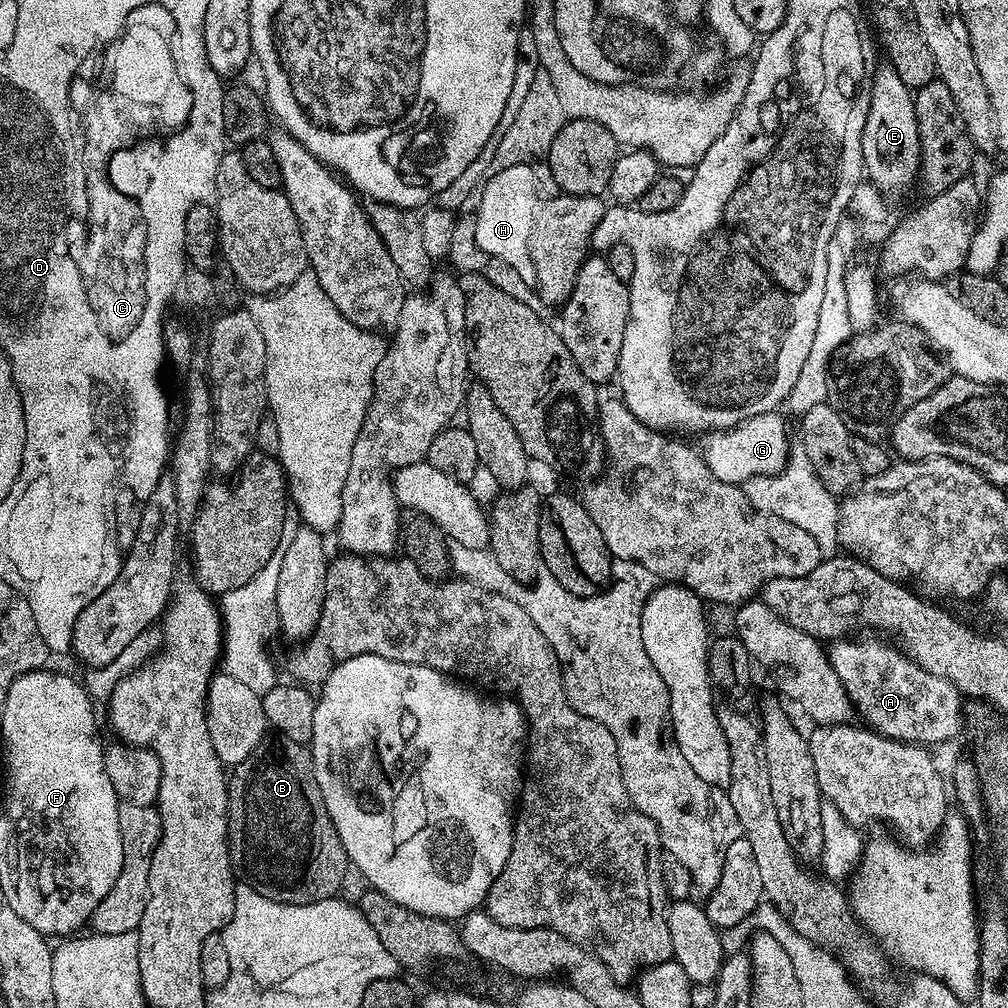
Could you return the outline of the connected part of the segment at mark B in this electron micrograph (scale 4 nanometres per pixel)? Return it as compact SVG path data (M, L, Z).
M279 734L271 738L261 740L241 764L235 765L228 782L228 850L232 857L232 867L235 875L245 884L249 884L254 891L270 898L279 904L313 904L319 900L331 900L337 895L336 892L344 884L344 879L350 873L350 861L342 842L338 838L338 830L326 810L326 802L322 798L322 790L316 781L314 766L312 765L311 751L305 745L298 742L290 742L290 738Z

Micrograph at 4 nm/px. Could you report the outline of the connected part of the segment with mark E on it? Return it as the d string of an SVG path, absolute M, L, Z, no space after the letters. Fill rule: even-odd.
M891 66L877 67L872 73L870 110L866 114L866 126L862 130L862 154L867 179L881 195L891 198L911 194L912 183L917 183L920 174L916 101L913 89L908 88L902 78L898 78Z

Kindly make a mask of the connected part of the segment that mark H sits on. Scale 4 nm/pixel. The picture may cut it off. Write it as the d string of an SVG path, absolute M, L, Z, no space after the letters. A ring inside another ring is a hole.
M508 164L499 169L492 178L492 189L483 189L483 202L475 220L475 247L504 262L522 276L524 283L532 286L536 283L537 272L529 256L528 246L536 208L534 204L518 203L522 197L534 192L534 168L529 164Z

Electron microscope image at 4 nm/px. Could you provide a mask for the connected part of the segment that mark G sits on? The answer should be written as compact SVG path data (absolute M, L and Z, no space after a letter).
M779 411L763 412L754 418L746 418L727 430L717 430L705 435L702 455L706 466L722 482L743 485L755 476L776 476L788 465L790 443L788 428Z

